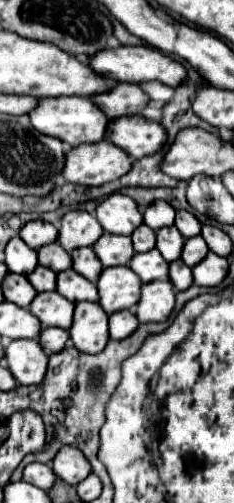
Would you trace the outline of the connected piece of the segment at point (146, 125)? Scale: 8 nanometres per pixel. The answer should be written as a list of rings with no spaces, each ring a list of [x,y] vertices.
[[[125,115],[107,123],[105,139],[111,139],[131,159],[141,159],[159,151],[167,139],[167,133],[157,121],[149,121],[143,115]]]

